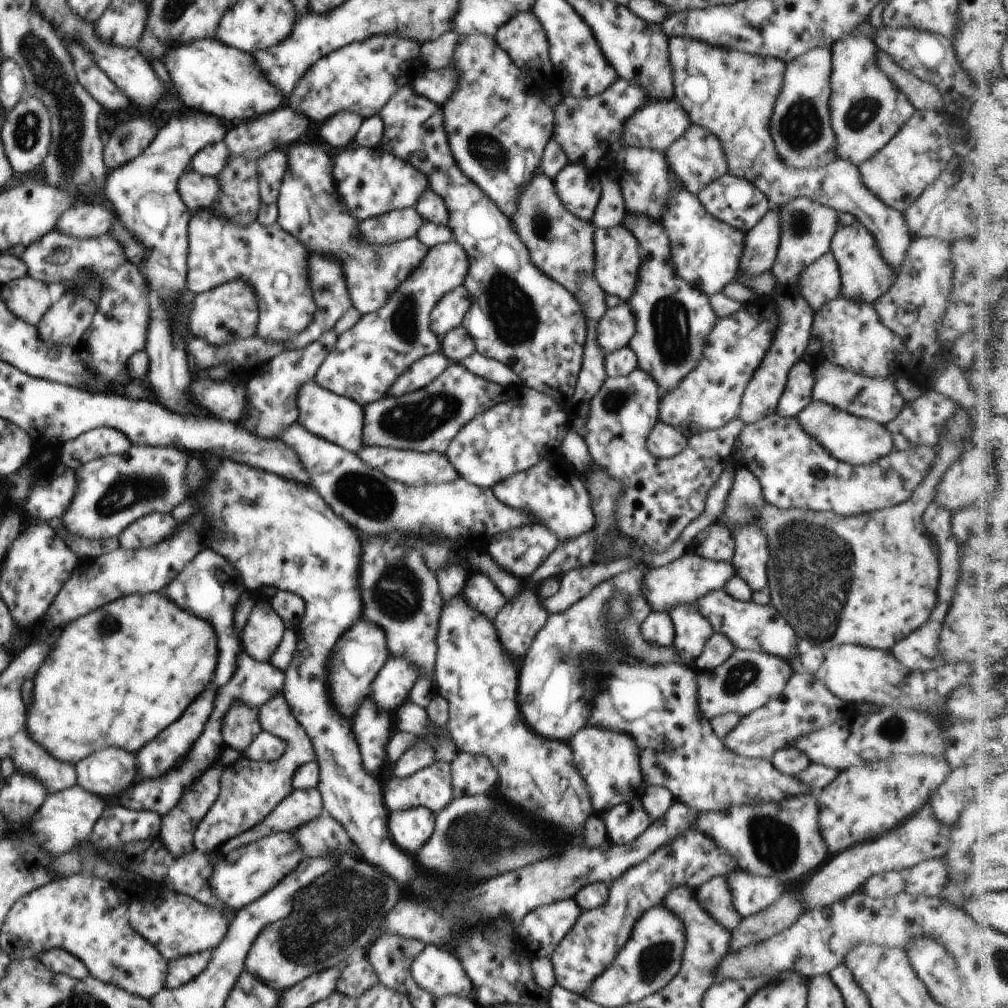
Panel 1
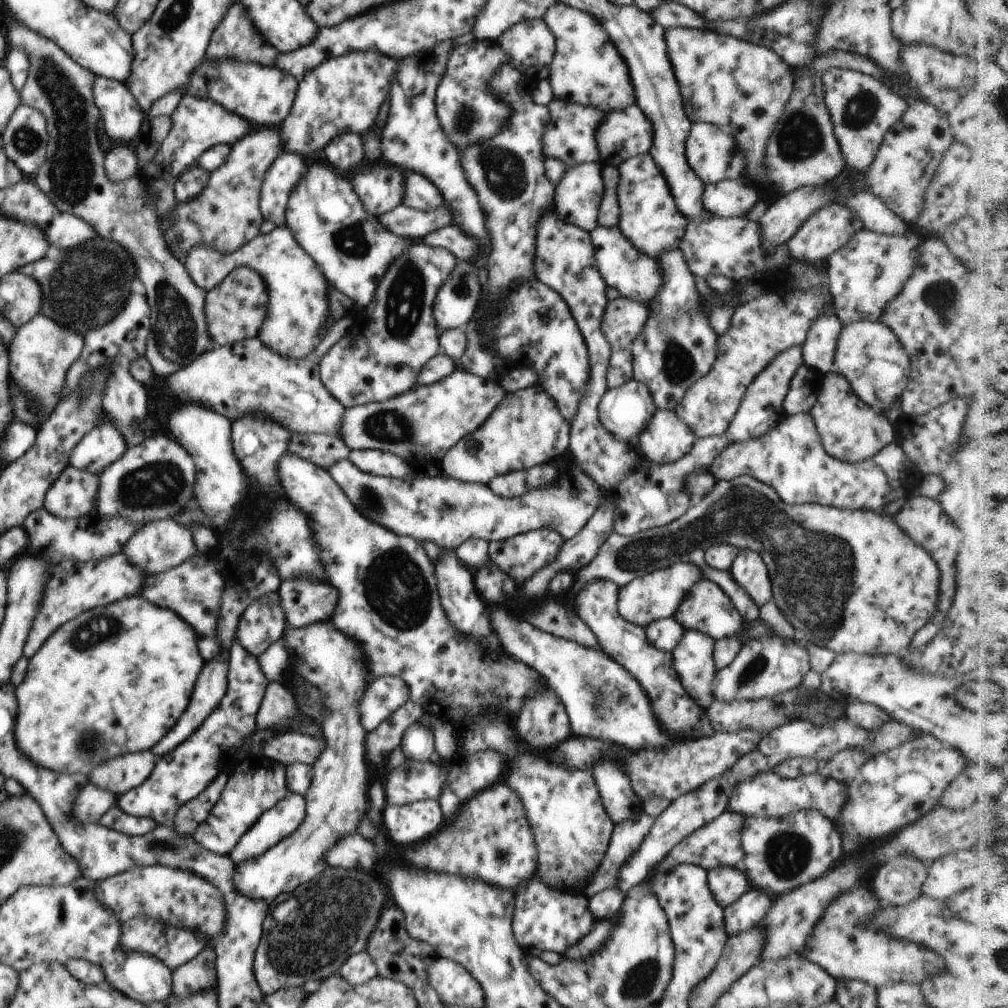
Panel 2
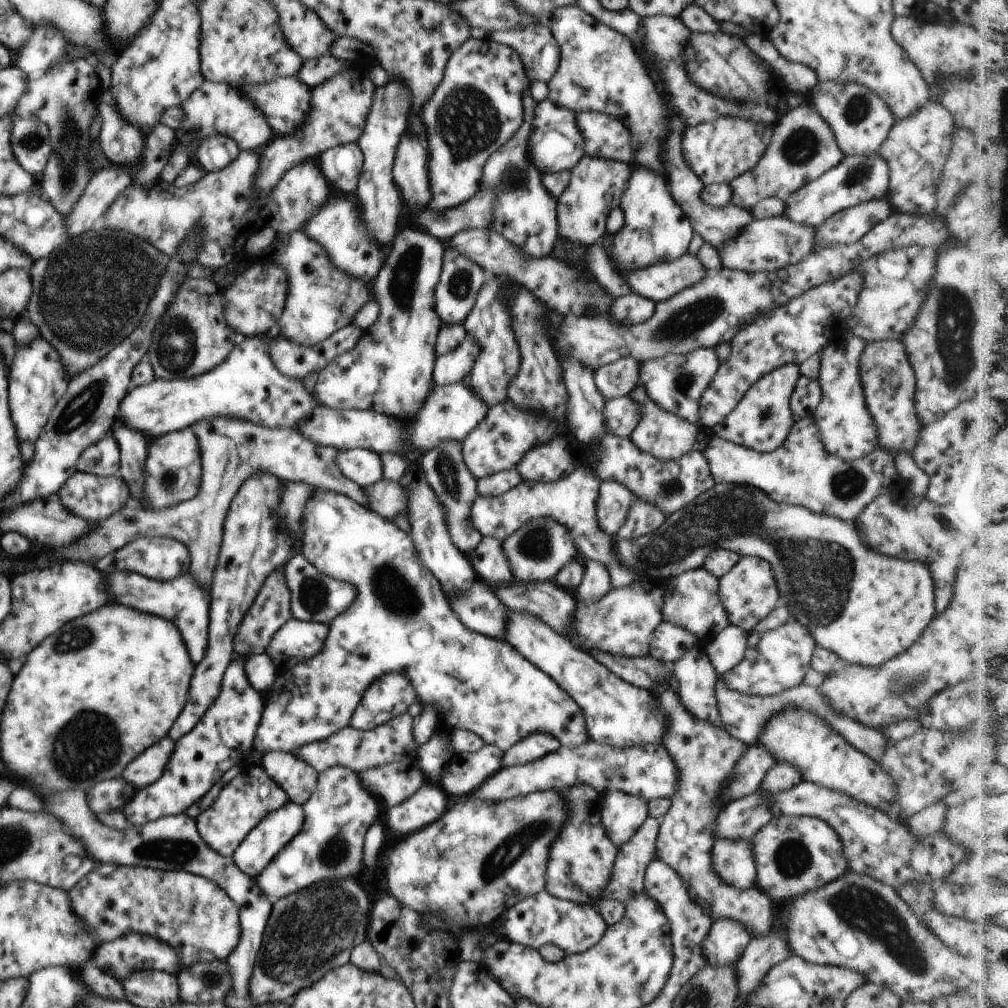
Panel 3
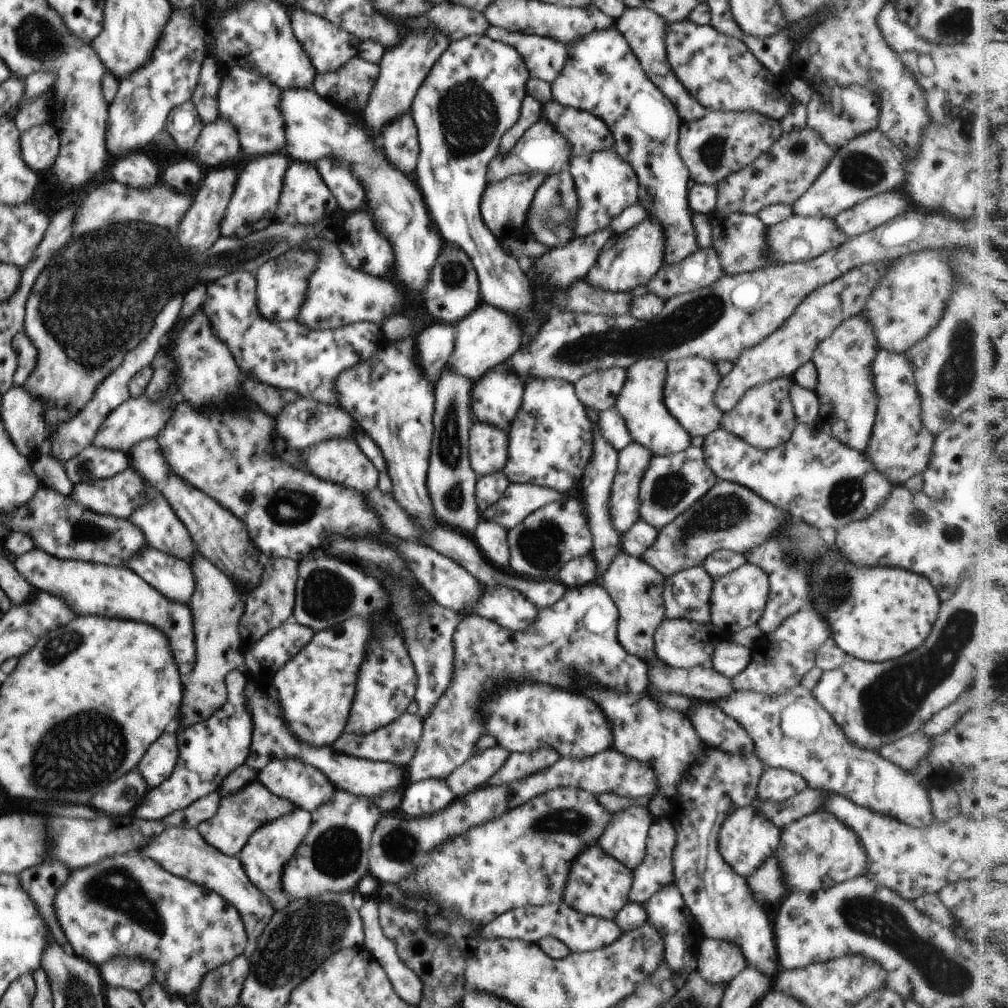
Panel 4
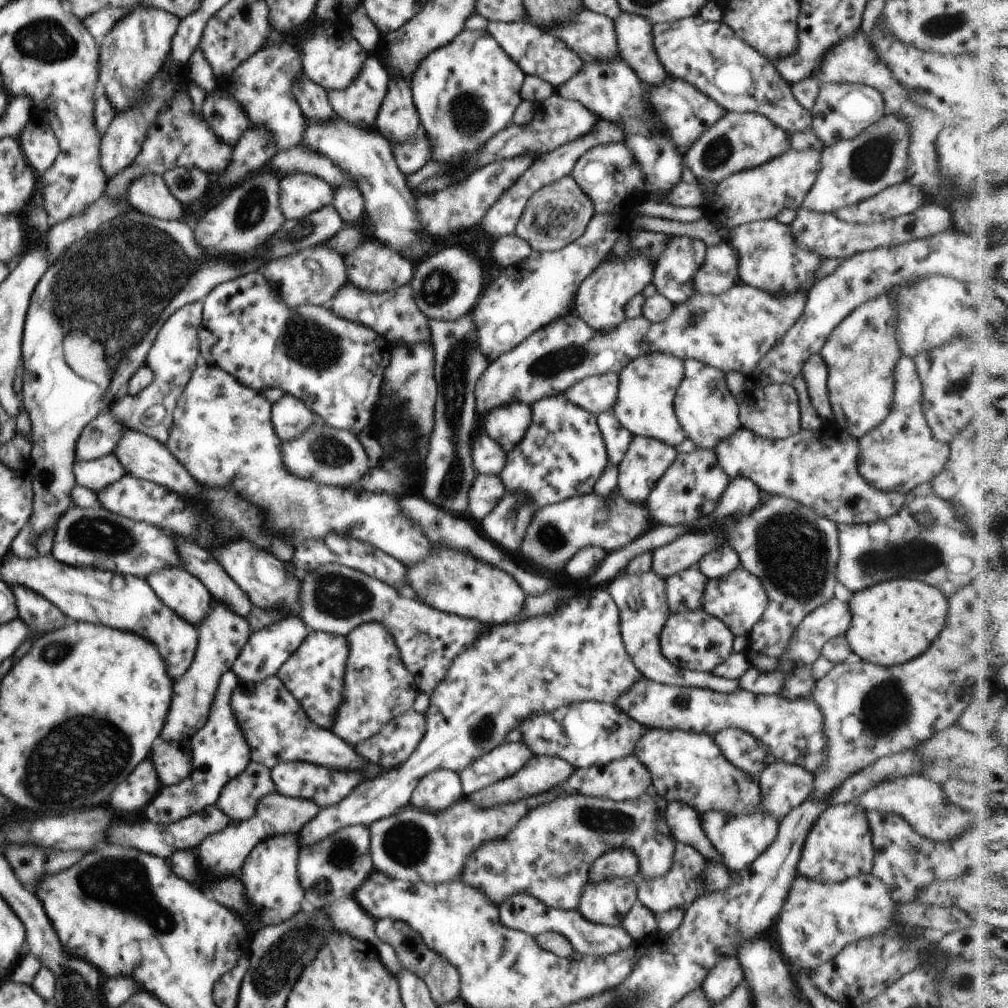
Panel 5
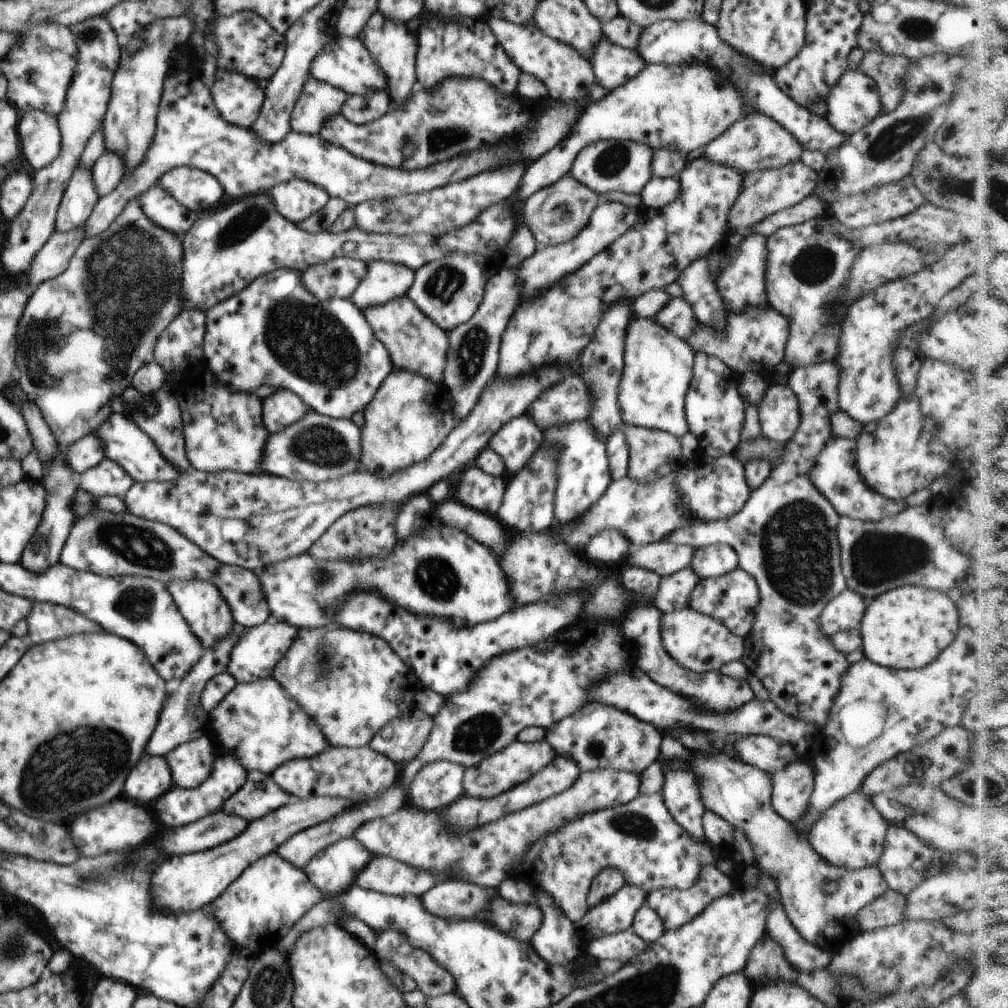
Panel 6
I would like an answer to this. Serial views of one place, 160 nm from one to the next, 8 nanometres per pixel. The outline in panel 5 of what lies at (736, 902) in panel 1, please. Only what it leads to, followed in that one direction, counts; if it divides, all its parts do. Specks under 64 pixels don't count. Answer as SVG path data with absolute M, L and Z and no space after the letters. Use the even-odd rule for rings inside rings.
M724 956L708 972L702 988L713 1004L728 998L734 992L734 988L744 980L744 974L738 962L734 956Z

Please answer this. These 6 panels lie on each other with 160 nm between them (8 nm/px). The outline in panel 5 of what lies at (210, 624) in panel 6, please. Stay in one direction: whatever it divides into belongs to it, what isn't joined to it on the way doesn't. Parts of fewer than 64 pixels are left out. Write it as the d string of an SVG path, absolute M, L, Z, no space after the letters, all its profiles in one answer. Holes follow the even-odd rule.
M166 568L145 580L167 608L194 627L204 622L212 608L213 597L206 586L184 569Z

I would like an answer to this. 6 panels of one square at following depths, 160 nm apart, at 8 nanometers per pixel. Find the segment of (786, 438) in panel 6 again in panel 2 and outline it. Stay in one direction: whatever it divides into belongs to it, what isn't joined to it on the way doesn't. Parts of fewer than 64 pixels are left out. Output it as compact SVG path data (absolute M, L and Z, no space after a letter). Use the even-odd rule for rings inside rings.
M802 346L792 347L781 352L758 376L755 376L748 385L732 422L725 430L730 443L759 439L776 428L776 425L788 415L784 410L783 402L788 394L792 377L802 365L804 365Z

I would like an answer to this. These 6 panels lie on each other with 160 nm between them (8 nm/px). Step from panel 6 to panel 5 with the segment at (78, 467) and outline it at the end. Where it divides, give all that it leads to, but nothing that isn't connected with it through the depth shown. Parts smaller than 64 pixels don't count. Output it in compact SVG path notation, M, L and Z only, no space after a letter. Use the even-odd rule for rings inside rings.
M107 411L103 412L84 428L76 444L75 458L97 460L113 454L126 429L126 424L122 420L116 420L116 416Z

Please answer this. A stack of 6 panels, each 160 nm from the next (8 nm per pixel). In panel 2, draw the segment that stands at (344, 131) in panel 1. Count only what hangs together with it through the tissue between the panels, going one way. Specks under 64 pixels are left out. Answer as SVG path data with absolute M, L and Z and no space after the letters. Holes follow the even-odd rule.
M346 133L332 139L324 147L324 158L330 162L338 173L344 176L351 175L362 163L364 163L364 147L362 136L354 133Z

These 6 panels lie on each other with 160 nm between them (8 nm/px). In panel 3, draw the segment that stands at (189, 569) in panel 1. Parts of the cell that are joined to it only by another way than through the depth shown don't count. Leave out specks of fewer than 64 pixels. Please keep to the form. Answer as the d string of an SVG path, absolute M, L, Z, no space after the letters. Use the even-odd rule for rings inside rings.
M112 571L106 576L107 593L112 604L116 602L143 613L160 616L164 620L170 620L172 616L172 624L182 632L190 660L197 665L204 658L210 624L210 591L197 585L189 572L171 581L157 581L130 571Z

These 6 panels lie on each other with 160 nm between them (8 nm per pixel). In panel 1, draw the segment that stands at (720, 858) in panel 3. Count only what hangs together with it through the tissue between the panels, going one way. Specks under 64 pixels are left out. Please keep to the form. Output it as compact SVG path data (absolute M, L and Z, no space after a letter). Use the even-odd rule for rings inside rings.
M725 876L707 880L696 889L696 894L703 909L730 932L742 920L734 908L732 891Z

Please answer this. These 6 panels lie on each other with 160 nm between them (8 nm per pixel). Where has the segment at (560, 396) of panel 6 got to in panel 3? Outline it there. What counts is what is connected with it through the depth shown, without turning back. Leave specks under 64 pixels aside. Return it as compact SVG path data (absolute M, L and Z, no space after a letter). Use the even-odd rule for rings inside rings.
M624 357L594 371L594 382L605 400L625 397L639 384L640 363Z

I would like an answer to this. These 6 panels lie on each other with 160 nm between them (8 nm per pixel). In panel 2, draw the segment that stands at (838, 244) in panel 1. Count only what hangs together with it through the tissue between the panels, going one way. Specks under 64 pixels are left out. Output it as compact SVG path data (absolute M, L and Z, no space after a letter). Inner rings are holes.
M866 228L858 231L848 244L838 249L828 258L826 284L829 286L835 315L843 325L854 324L860 321L878 321L888 306L905 287L917 265L917 246L920 246L920 236L914 232L905 232L901 235L872 232Z

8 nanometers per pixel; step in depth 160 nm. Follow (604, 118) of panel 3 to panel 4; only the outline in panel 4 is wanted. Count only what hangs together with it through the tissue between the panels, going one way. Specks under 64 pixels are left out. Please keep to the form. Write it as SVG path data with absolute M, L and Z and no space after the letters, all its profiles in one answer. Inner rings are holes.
M554 99L543 104L541 118L547 120L568 141L571 146L572 156L584 153L596 152L602 149L612 149L614 144L613 134L604 124L604 120L591 112L570 106L561 105Z

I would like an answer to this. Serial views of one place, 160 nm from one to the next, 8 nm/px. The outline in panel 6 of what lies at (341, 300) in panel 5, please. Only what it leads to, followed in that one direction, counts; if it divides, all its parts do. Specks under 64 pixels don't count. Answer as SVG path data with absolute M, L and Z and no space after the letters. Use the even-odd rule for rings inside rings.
M407 295L361 311L374 336L388 348L394 368L416 372L434 383L440 381L448 354L447 332L433 324Z

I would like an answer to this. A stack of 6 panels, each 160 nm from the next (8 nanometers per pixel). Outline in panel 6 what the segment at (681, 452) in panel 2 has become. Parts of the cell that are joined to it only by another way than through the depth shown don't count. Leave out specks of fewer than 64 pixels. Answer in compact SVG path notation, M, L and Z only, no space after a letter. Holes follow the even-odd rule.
M632 314L626 332L625 354L623 358L623 374L618 384L618 406L623 424L640 428L656 428L680 438L688 432L684 414L684 400L686 392L693 380L695 352L692 352L688 343L668 332L662 324L658 324L654 317L638 318Z

